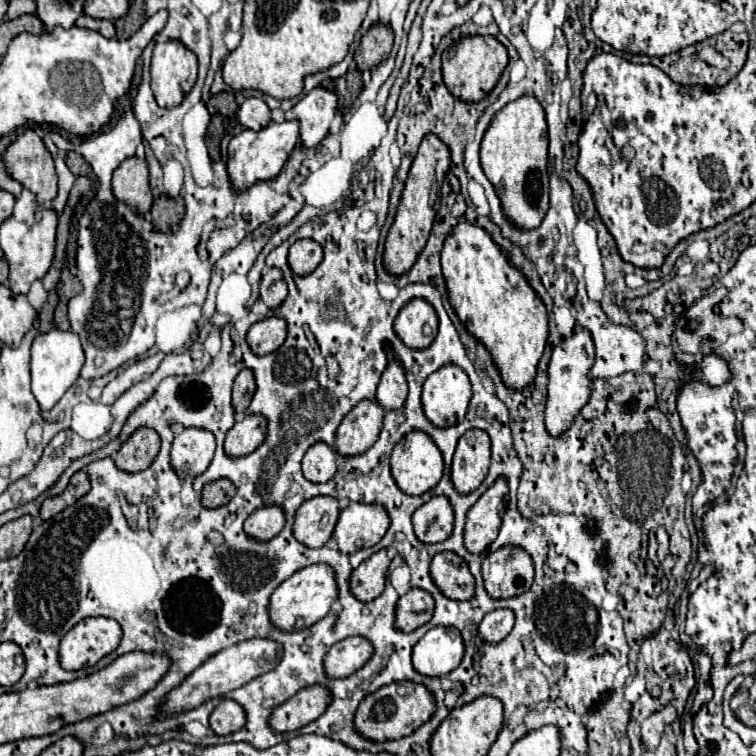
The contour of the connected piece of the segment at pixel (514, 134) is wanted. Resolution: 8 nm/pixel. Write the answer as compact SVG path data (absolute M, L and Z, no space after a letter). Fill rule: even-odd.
M523 95L505 105L491 119L481 141L481 165L503 203L503 213L523 229L539 227L549 209L547 145L545 111L533 95Z

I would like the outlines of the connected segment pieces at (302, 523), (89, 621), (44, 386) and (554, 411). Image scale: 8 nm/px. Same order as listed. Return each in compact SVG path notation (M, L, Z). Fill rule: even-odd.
M317 495L307 499L295 515L295 539L307 547L323 547L335 529L339 517L339 503L333 497Z
M87 617L69 629L69 633L61 639L61 667L67 671L77 671L95 665L99 659L117 649L121 637L123 631L117 621L109 617ZM93 639L99 639L99 643Z
M51 329L49 333L37 333L31 345L31 391L41 411L53 409L53 405L63 397L63 393L77 381L83 363L85 353L81 349L79 337L73 331Z
M577 327L573 335L565 337L557 347L553 347L551 361L549 361L549 385L547 385L547 409L545 409L545 425L549 433L561 435L573 421L573 417L581 411L581 407L589 399L591 391L591 377L589 369L595 361L595 349L593 349L593 337L587 329Z

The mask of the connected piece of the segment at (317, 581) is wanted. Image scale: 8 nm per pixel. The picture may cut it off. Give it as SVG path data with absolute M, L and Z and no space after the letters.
M313 563L297 571L295 575L291 575L273 591L271 603L269 603L271 621L275 623L275 627L283 631L299 631L299 629L311 627L331 611L331 605L337 601L337 595L339 595L339 587L335 581L333 567L325 563Z

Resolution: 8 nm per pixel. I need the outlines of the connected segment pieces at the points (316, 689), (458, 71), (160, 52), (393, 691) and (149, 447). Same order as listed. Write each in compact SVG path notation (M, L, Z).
M309 685L301 689L297 695L293 695L289 701L279 705L277 709L273 709L269 723L277 733L295 731L319 719L329 703L331 703L329 689L325 689L323 685Z
M467 35L443 51L443 55L441 55L443 81L455 97L473 103L473 101L483 99L497 85L507 61L509 61L507 49L495 37L491 37L491 35Z
M181 41L155 43L151 57L151 89L161 107L175 107L197 79L197 57Z
M399 681L399 683L381 687L379 691L367 695L361 701L355 713L355 727L367 739L375 739L375 741L401 739L411 735L423 723L427 723L435 711L437 711L435 695L425 685L413 683L413 681Z
M141 427L129 435L115 455L115 465L123 471L137 473L147 469L159 453L159 435L155 429Z

